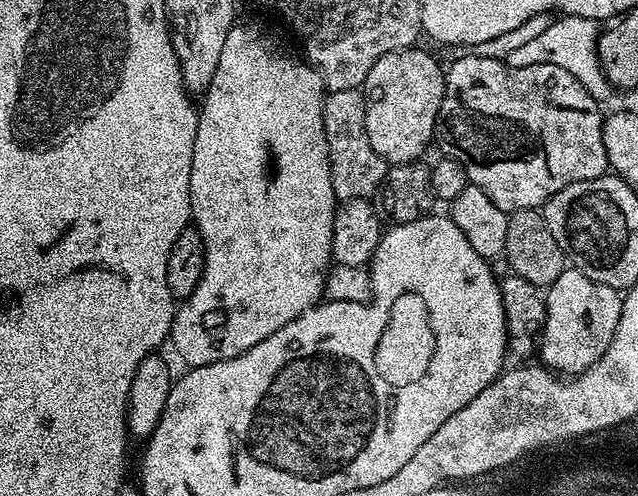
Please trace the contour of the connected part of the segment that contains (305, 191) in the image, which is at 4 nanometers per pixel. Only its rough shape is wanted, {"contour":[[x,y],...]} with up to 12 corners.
{"contour":[[236,22],[201,96],[205,245],[170,342],[243,355],[324,298],[319,72]]}

